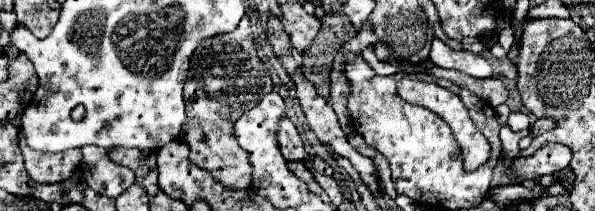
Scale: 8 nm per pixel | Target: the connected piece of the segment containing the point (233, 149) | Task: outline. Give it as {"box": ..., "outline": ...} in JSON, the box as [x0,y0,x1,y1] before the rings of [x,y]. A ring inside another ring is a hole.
{"box":[178,16,274,190],"outline":[[[248,16],[242,18],[234,32],[204,40],[194,50],[188,72],[190,78],[184,86],[186,122],[178,140],[190,146],[190,160],[208,170],[220,184],[232,190],[248,190],[252,186],[252,166],[248,152],[236,142],[234,124],[274,88],[268,68],[256,54]]]}

